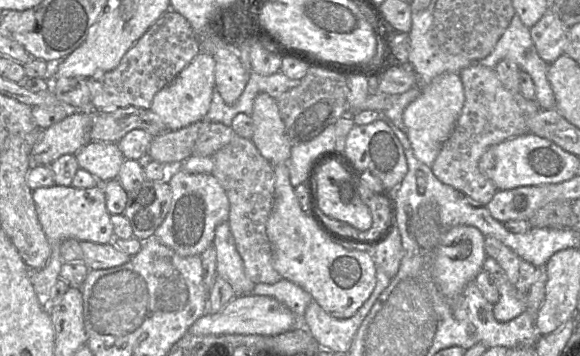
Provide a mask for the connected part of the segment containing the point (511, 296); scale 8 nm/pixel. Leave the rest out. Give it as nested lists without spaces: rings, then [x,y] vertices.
[[[487,256],[483,263],[483,270],[493,278],[499,292],[499,299],[493,307],[493,314],[497,321],[510,321],[526,311],[525,297],[510,283],[495,259]]]

